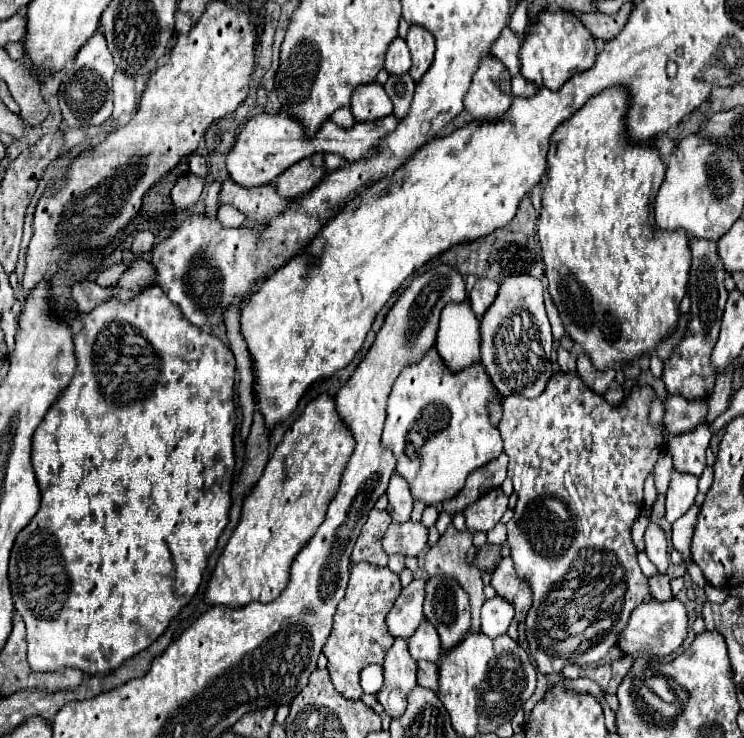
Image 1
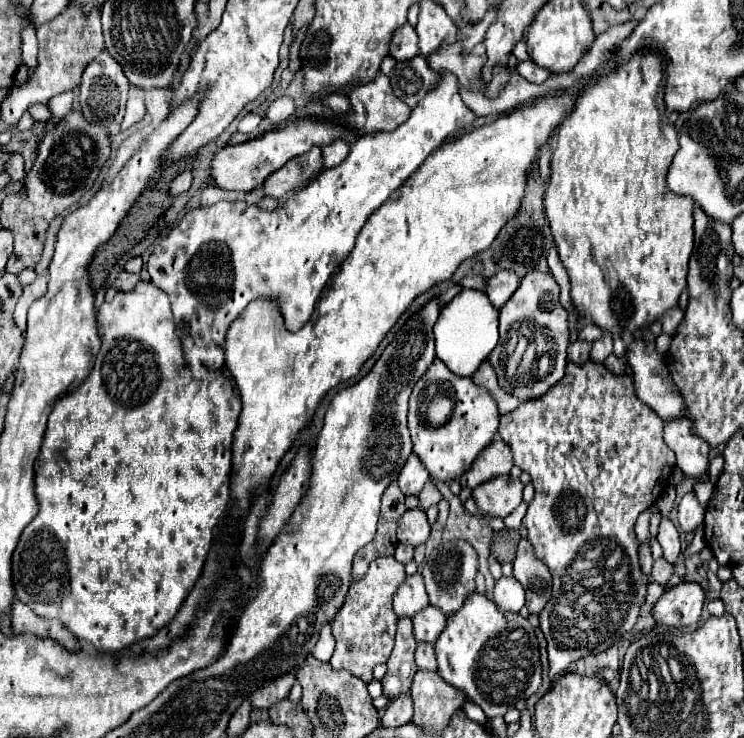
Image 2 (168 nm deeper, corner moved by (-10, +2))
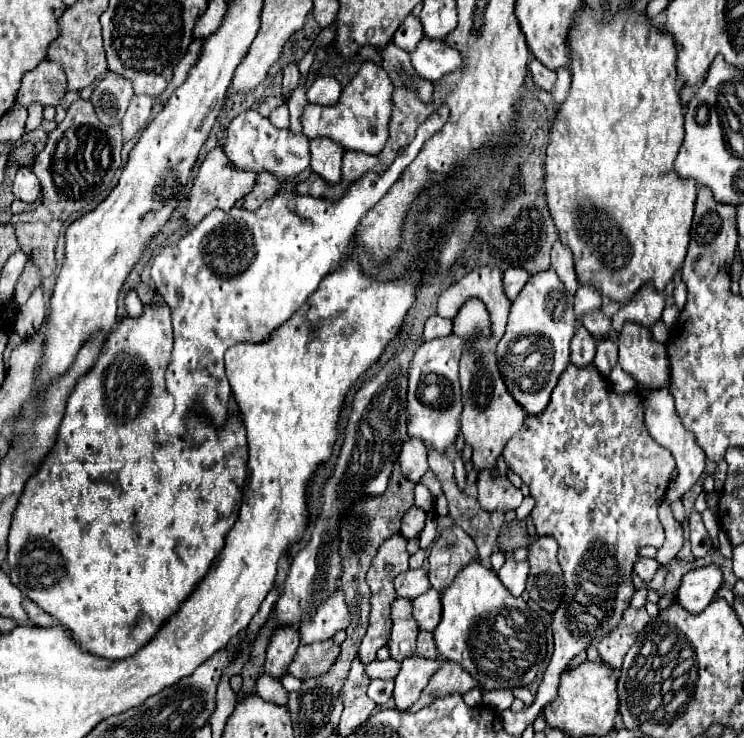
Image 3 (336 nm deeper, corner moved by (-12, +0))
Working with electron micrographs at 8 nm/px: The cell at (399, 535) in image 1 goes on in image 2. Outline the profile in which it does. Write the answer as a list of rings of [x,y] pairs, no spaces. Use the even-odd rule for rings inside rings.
[[[408,509],[398,521],[398,543],[410,543],[418,547],[420,543],[428,541],[428,535],[430,535],[430,525],[422,509]]]

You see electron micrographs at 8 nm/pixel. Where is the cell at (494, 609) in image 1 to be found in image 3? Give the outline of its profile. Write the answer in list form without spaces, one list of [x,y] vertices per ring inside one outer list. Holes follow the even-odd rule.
[[[506,559],[504,567],[498,571],[498,577],[512,595],[522,595],[528,577],[528,563],[526,561],[514,563],[512,559]]]

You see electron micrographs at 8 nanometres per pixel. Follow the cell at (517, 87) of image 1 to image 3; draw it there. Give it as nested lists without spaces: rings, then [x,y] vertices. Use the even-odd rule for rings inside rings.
[[[532,59],[532,61],[528,63],[528,69],[530,69],[532,77],[534,77],[534,83],[538,83],[538,87],[542,87],[542,89],[546,89],[546,91],[552,91],[552,85],[554,85],[554,81],[556,81],[556,73],[554,73],[554,71],[544,69],[536,59]]]

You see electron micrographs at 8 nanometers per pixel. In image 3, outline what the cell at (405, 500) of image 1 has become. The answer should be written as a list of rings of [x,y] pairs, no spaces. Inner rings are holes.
[[[406,439],[404,447],[400,451],[400,459],[398,465],[404,473],[404,477],[412,483],[420,483],[422,475],[428,471],[428,463],[426,463],[426,449],[424,443],[420,443],[420,439]]]

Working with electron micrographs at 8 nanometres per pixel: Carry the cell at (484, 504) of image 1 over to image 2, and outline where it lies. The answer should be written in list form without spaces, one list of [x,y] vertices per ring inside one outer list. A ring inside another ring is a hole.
[[[510,475],[494,477],[472,491],[478,509],[488,517],[506,517],[522,503],[524,485]]]

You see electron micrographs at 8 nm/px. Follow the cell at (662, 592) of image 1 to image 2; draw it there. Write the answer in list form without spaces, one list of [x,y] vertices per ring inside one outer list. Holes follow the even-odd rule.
[[[656,559],[654,565],[652,565],[652,573],[650,573],[650,577],[652,577],[652,581],[664,585],[664,583],[672,577],[672,569],[674,569],[674,565],[670,565],[668,561],[664,561],[664,559]]]

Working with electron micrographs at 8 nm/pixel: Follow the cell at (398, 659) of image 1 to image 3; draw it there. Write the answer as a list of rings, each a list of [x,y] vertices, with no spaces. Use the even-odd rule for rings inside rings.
[[[398,597],[392,603],[392,635],[388,641],[390,657],[396,663],[402,663],[406,657],[412,657],[412,653],[416,653],[416,637],[418,627],[412,619],[412,603]]]

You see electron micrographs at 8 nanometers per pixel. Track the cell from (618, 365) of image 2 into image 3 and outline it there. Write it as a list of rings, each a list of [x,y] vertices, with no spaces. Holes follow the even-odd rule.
[[[602,339],[598,343],[598,349],[596,349],[596,357],[594,357],[594,365],[598,367],[598,371],[608,377],[612,367],[618,363],[618,345],[610,339]]]

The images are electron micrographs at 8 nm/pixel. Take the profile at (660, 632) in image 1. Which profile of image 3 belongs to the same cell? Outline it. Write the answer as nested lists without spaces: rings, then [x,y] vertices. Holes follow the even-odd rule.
[[[716,565],[688,571],[676,593],[676,601],[690,613],[700,613],[716,597],[722,585],[722,573]]]

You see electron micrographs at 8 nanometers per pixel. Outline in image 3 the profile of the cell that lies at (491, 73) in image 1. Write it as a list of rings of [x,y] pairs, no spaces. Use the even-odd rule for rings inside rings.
[[[422,39],[414,53],[410,53],[416,71],[430,81],[438,81],[448,73],[462,67],[462,55],[448,43],[436,43],[434,39]]]

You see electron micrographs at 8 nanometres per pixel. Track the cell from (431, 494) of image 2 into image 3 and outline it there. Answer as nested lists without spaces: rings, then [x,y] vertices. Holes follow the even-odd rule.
[[[426,471],[424,473],[424,479],[422,479],[422,483],[430,489],[430,493],[434,495],[434,497],[440,497],[442,495],[442,487],[440,487],[440,481],[432,475],[432,471]]]

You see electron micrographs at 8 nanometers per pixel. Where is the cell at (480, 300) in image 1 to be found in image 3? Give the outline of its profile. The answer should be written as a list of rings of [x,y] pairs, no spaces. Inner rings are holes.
[[[510,267],[508,271],[504,271],[504,293],[508,295],[508,301],[514,301],[516,295],[522,291],[522,287],[526,285],[526,281],[530,279],[530,275],[526,271],[520,271],[518,267]]]

